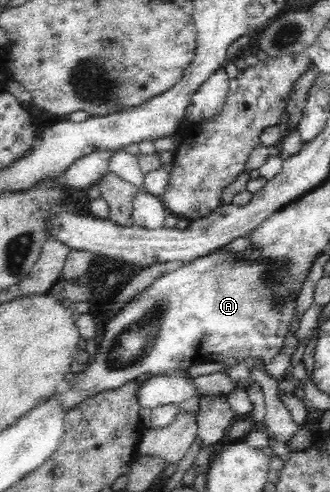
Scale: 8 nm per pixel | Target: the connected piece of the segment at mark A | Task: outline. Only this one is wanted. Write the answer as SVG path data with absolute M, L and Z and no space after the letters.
M221 248L184 262L173 272L163 273L143 292L133 296L131 301L110 319L99 344L97 358L91 360L91 366L77 374L77 378L73 378L75 384L67 384L63 392L54 393L53 398L58 402L60 410L72 410L91 396L119 388L141 374L165 375L165 372L185 370L197 364L208 366L217 363L217 356L256 356L263 358L265 364L273 362L273 358L285 346L289 326L297 314L297 303L291 300L281 302L281 306L274 306L270 302L272 292L268 286L267 269L261 262L253 262L245 252L233 253Z

